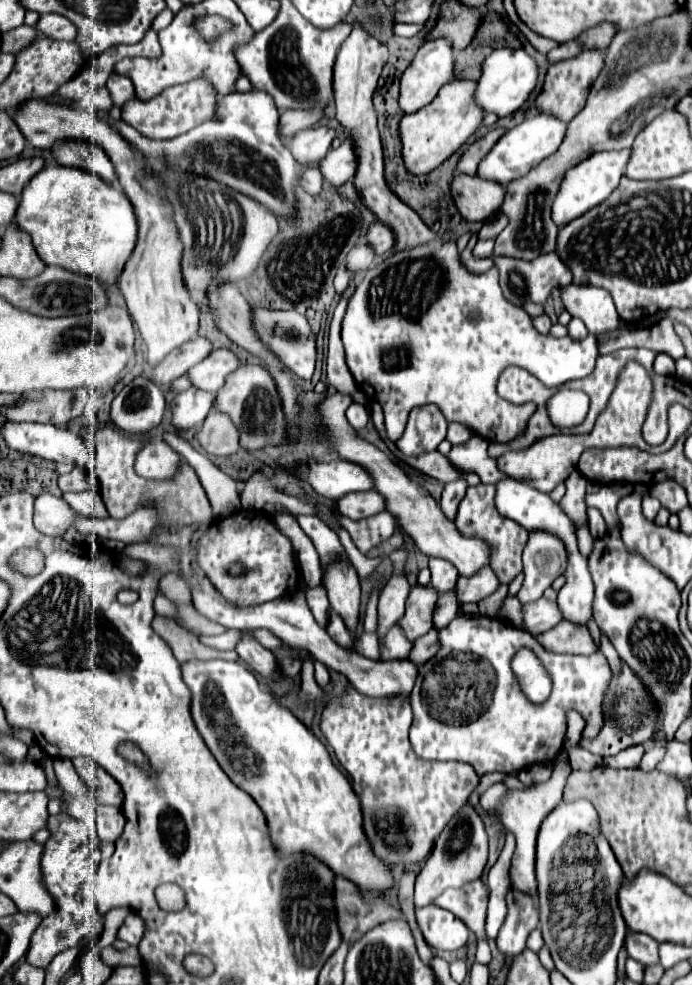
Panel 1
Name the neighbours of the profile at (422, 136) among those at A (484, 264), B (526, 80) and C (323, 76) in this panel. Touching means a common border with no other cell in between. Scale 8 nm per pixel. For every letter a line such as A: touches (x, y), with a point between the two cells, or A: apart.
A: apart
B: touches (474, 101)
C: apart

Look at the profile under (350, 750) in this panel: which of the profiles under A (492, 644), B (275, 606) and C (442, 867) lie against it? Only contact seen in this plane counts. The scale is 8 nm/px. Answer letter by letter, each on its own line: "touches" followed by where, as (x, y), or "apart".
A: touches (432, 759)
B: touches (363, 694)
C: touches (441, 831)

